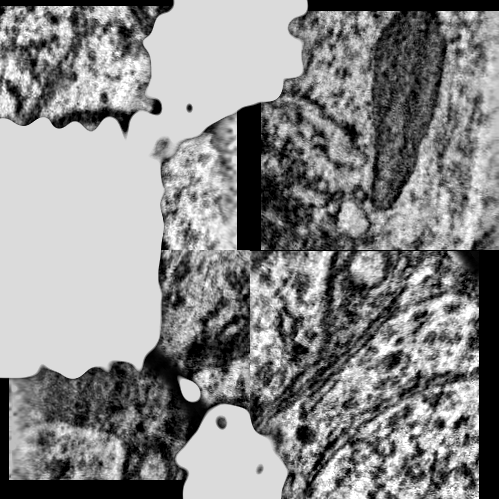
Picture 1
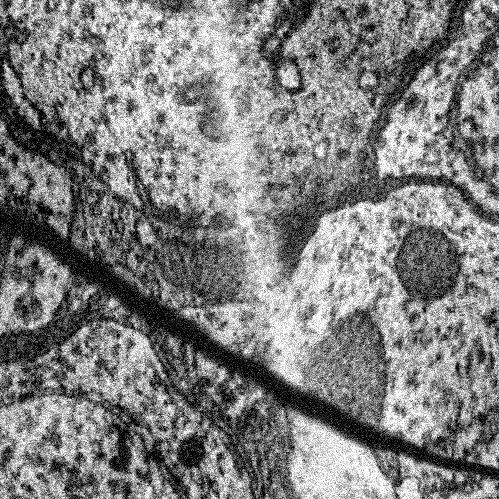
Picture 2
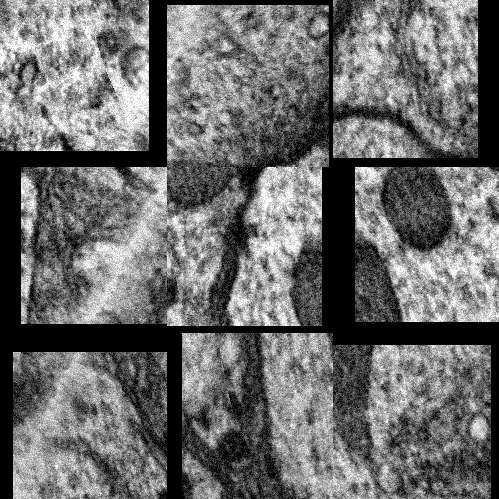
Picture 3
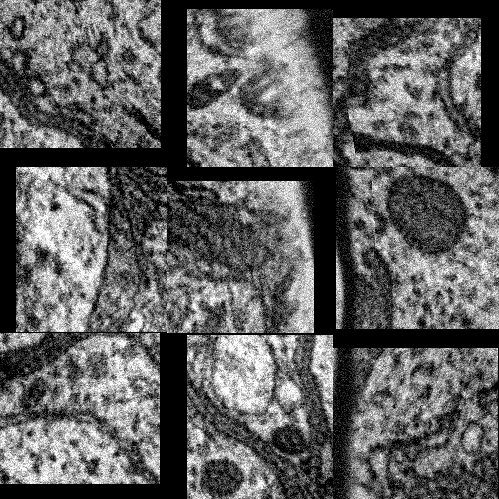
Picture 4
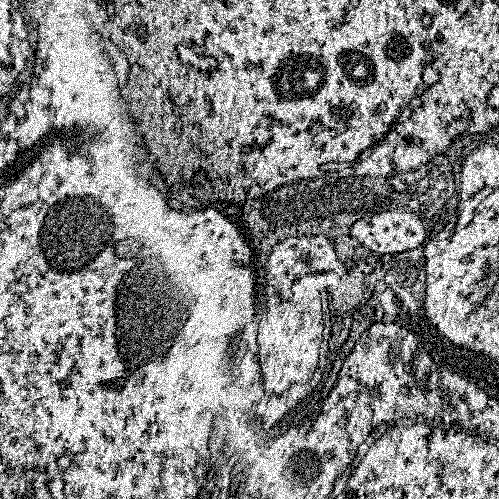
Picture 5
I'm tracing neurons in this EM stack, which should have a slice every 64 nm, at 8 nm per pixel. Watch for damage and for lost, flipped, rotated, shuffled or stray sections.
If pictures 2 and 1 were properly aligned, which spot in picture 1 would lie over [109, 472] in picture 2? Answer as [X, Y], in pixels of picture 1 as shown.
[394, 461]

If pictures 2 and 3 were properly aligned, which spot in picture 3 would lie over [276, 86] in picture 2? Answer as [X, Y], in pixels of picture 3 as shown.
[207, 51]

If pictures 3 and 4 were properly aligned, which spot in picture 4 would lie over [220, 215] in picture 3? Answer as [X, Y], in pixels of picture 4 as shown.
[264, 287]

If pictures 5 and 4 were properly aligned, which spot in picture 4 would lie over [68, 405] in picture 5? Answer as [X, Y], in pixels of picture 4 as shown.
[382, 404]

